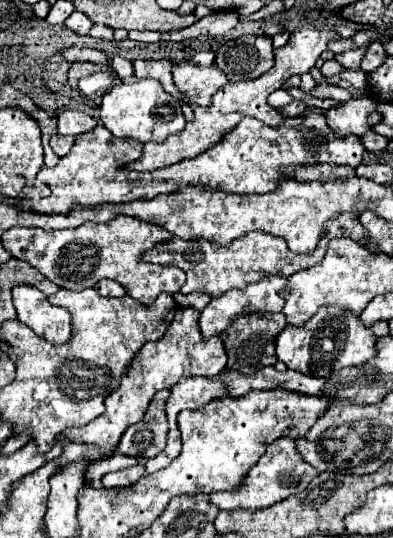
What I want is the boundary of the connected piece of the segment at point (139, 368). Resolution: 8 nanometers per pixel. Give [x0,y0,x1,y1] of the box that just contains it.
[62,307,226,457]

